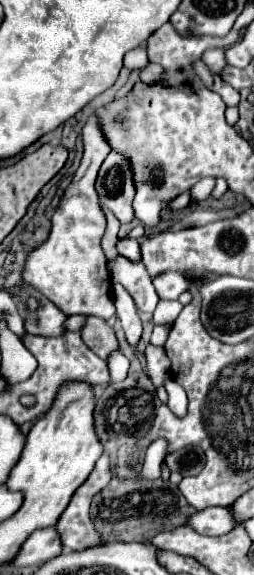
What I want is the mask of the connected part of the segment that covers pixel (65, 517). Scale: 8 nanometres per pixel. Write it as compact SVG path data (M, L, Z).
M101 455L87 481L81 485L81 489L75 491L73 501L61 515L61 521L57 521L57 529L61 533L65 549L81 551L101 545L101 533L97 533L93 521L89 519L89 501L93 499L93 495L101 491L101 487L109 483L109 477L111 477L109 457Z

